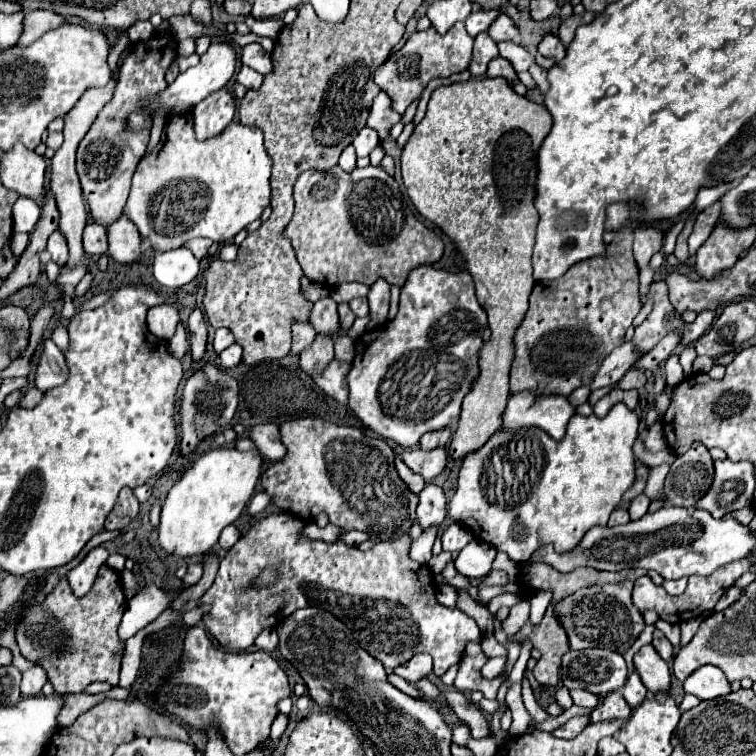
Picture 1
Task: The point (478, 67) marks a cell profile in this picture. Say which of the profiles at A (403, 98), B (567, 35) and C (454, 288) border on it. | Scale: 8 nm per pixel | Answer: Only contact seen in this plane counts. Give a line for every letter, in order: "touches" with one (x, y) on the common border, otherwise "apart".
A: touches (471, 54)
B: apart
C: apart

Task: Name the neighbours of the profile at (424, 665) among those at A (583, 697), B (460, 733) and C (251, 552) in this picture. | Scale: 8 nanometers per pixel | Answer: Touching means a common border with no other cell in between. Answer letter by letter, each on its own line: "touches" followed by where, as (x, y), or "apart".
A: apart
B: apart
C: touches (414, 655)

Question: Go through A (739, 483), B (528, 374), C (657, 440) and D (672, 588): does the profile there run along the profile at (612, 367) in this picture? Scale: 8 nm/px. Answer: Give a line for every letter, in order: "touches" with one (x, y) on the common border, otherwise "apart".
A: apart
B: touches (603, 360)
C: apart
D: apart

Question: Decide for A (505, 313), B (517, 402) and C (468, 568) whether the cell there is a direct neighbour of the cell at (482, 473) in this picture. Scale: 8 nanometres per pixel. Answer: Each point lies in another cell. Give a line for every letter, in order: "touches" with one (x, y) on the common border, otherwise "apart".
A: touches (481, 446)
B: touches (543, 430)
C: touches (487, 542)

